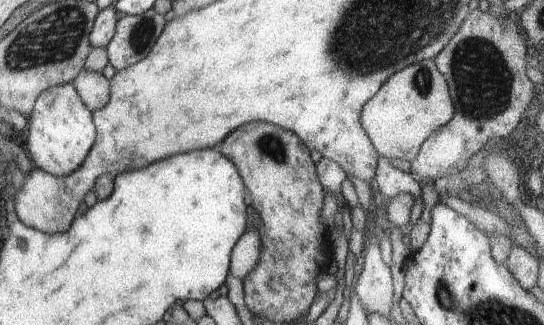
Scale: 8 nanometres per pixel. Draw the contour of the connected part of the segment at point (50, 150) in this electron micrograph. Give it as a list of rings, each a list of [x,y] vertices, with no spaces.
[[[72,83],[44,89],[34,101],[28,116],[25,150],[34,167],[52,176],[65,177],[86,158],[95,139],[91,112],[84,106]]]

